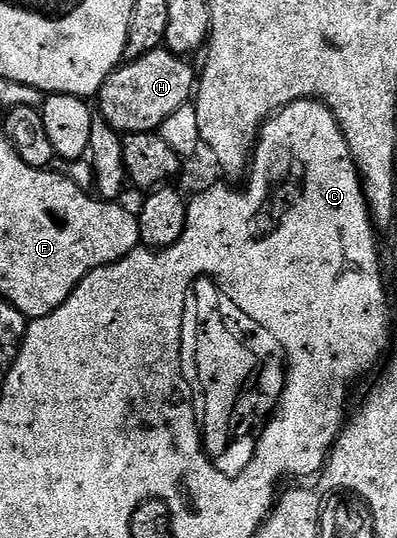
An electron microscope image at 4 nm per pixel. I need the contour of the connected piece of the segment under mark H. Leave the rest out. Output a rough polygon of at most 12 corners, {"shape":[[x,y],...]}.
{"shape":[[167,49],[125,62],[98,114],[121,136],[159,132],[198,71]]}

